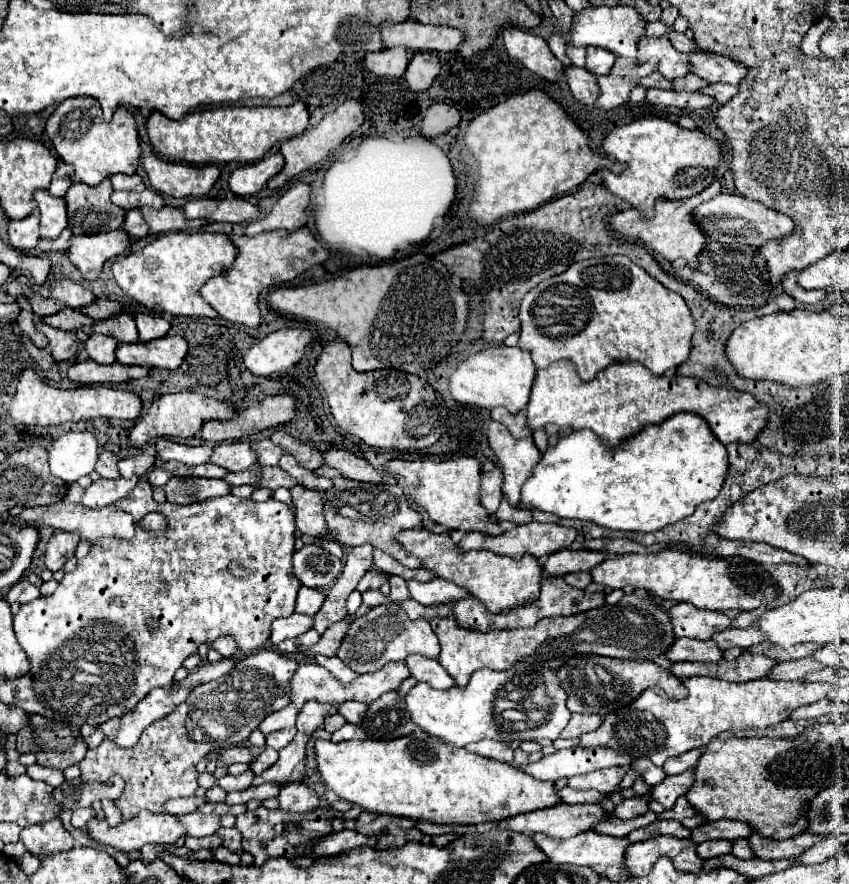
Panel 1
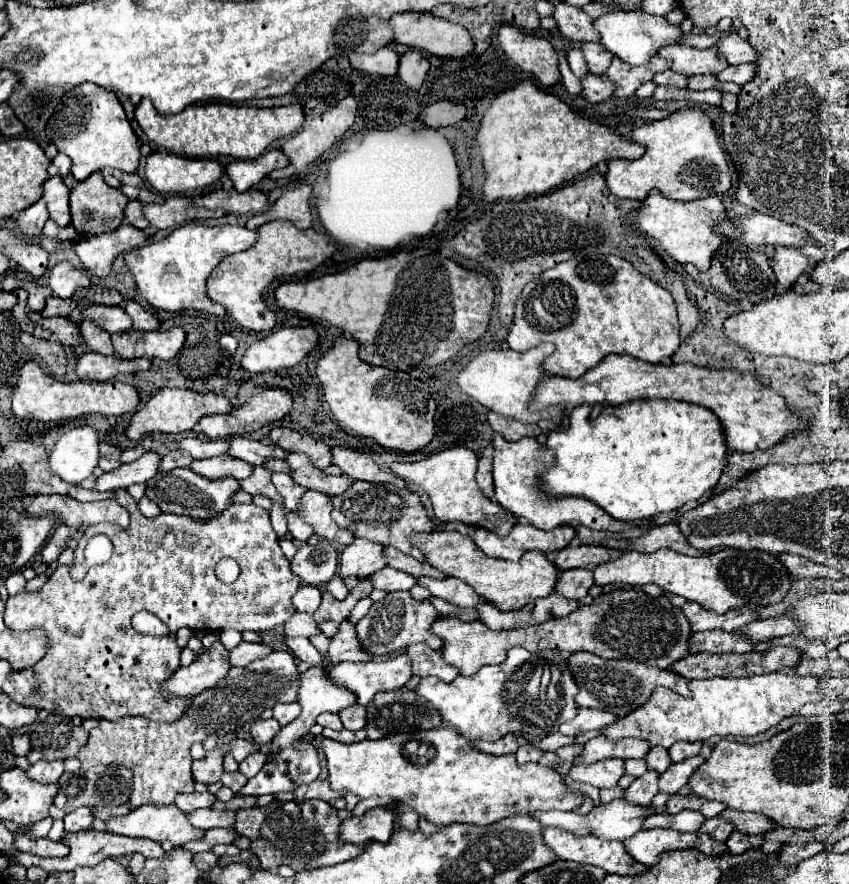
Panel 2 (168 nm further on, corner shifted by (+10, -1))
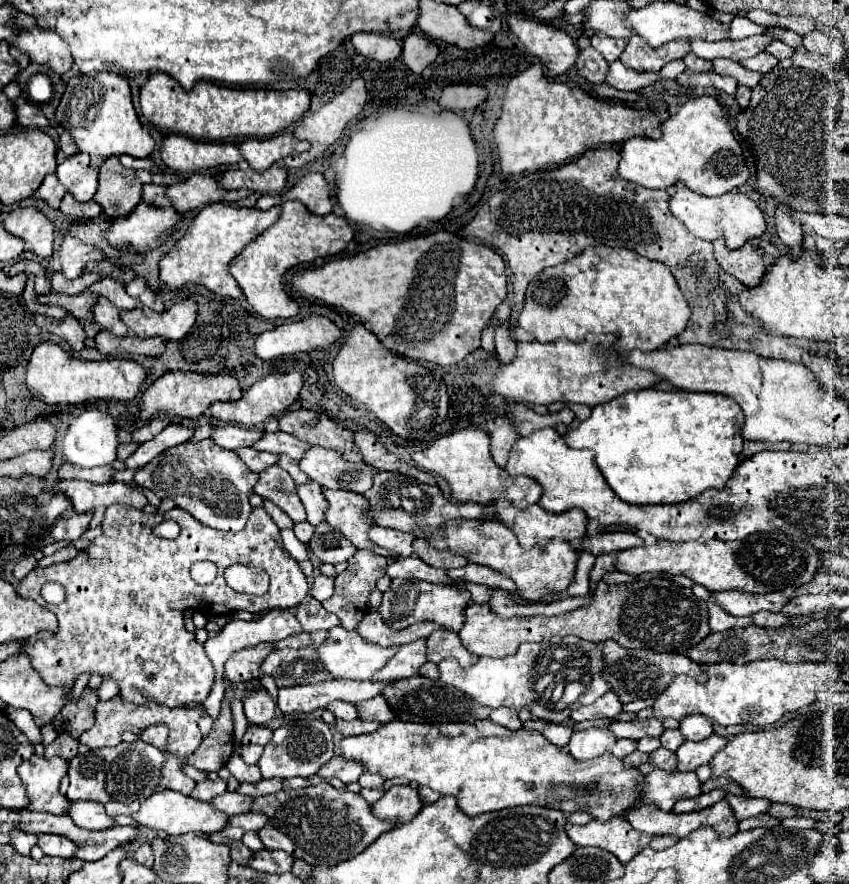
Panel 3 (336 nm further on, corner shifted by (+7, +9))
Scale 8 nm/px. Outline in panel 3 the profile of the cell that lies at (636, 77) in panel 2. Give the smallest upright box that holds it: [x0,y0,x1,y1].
[621,35,689,71]

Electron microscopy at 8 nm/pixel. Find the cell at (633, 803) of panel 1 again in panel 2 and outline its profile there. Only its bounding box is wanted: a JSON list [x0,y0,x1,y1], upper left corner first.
[624,771,658,807]

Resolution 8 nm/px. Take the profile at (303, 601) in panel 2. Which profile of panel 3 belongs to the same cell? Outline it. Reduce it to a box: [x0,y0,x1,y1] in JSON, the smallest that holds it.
[311,575,335,601]

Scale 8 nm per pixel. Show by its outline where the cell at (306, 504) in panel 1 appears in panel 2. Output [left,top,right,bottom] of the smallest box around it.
[294,491,354,545]

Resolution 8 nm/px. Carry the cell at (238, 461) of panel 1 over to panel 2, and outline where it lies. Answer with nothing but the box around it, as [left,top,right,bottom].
[226,437,286,465]

